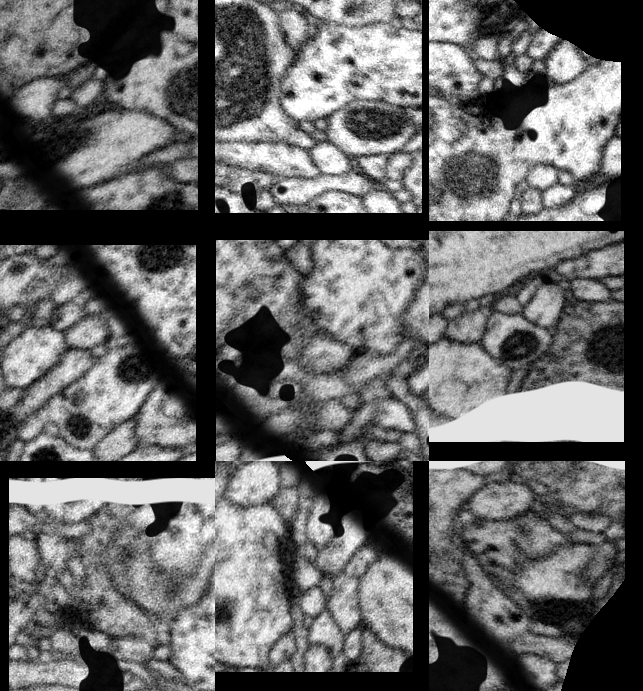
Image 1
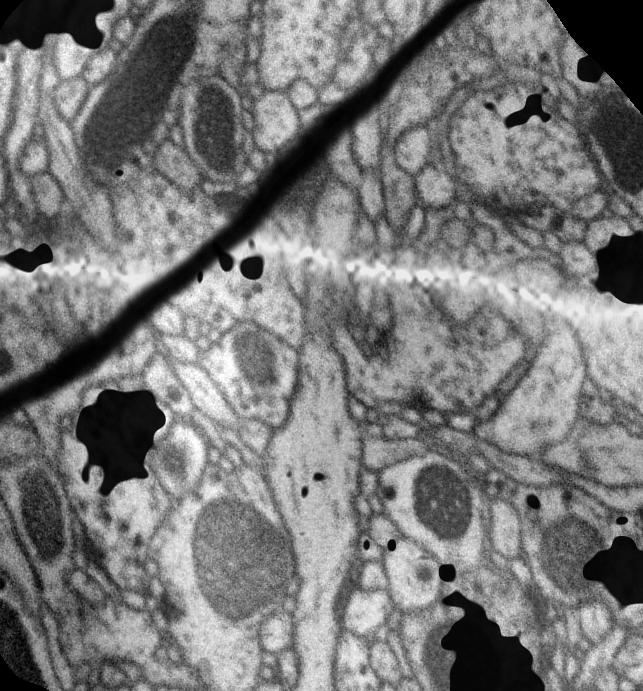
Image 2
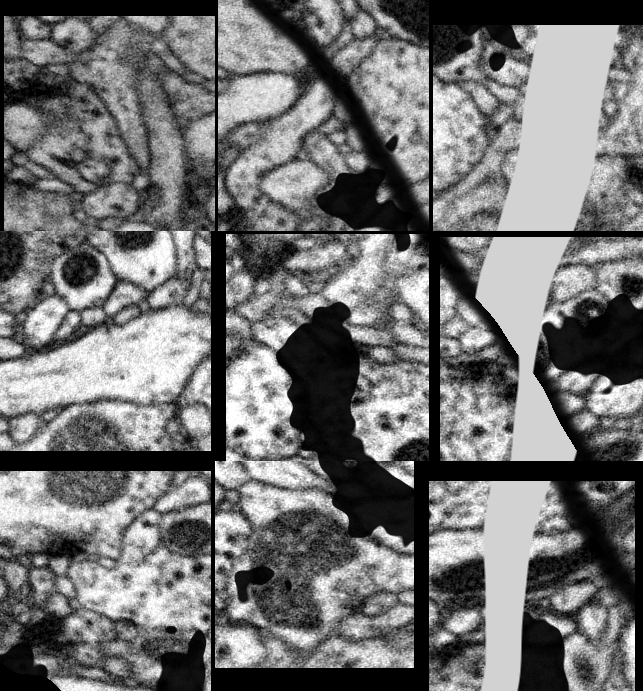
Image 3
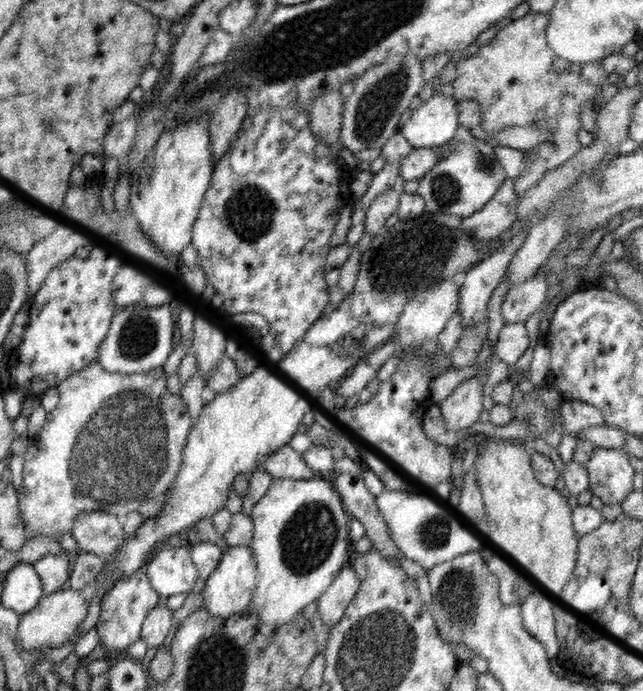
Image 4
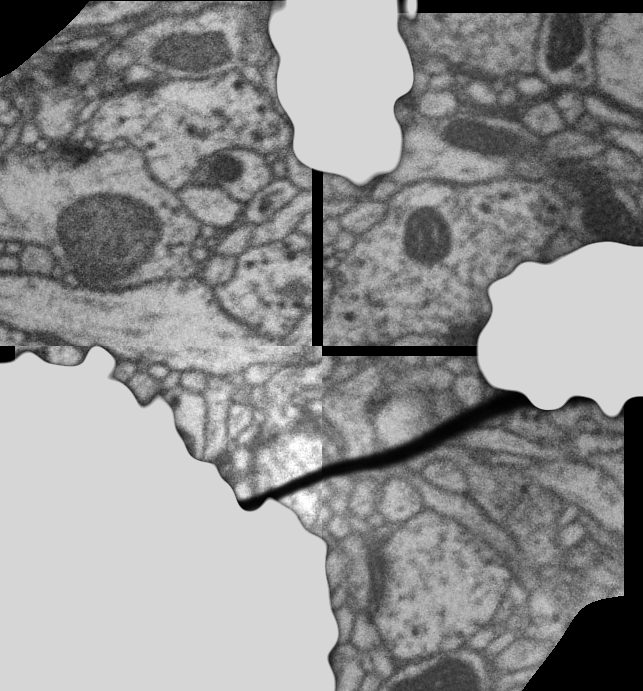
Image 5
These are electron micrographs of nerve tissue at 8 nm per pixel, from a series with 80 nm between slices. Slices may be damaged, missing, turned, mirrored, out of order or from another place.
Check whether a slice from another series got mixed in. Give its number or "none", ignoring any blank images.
none

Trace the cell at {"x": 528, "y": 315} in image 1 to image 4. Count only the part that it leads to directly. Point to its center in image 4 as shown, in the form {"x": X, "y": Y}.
{"x": 172, "y": 571}

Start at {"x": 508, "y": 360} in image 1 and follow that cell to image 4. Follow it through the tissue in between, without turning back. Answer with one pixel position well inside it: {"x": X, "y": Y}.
{"x": 229, "y": 591}

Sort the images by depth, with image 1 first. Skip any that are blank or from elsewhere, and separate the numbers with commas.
1, 3, 5, 2, 4

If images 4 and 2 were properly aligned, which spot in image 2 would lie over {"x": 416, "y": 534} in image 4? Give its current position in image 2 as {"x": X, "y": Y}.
{"x": 523, "y": 441}

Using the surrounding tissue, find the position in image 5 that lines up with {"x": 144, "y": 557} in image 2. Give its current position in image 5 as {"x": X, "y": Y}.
{"x": 124, "y": 141}

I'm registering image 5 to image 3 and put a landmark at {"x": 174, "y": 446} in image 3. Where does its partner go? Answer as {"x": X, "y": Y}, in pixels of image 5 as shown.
{"x": 202, "y": 238}

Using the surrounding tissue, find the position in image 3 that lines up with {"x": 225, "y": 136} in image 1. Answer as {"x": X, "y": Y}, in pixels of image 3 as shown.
{"x": 323, "y": 502}

